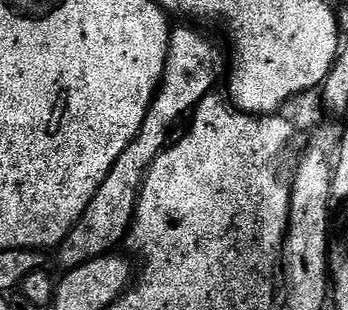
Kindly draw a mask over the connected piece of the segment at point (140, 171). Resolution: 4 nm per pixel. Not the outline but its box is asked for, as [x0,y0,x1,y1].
[56,27,226,270]

